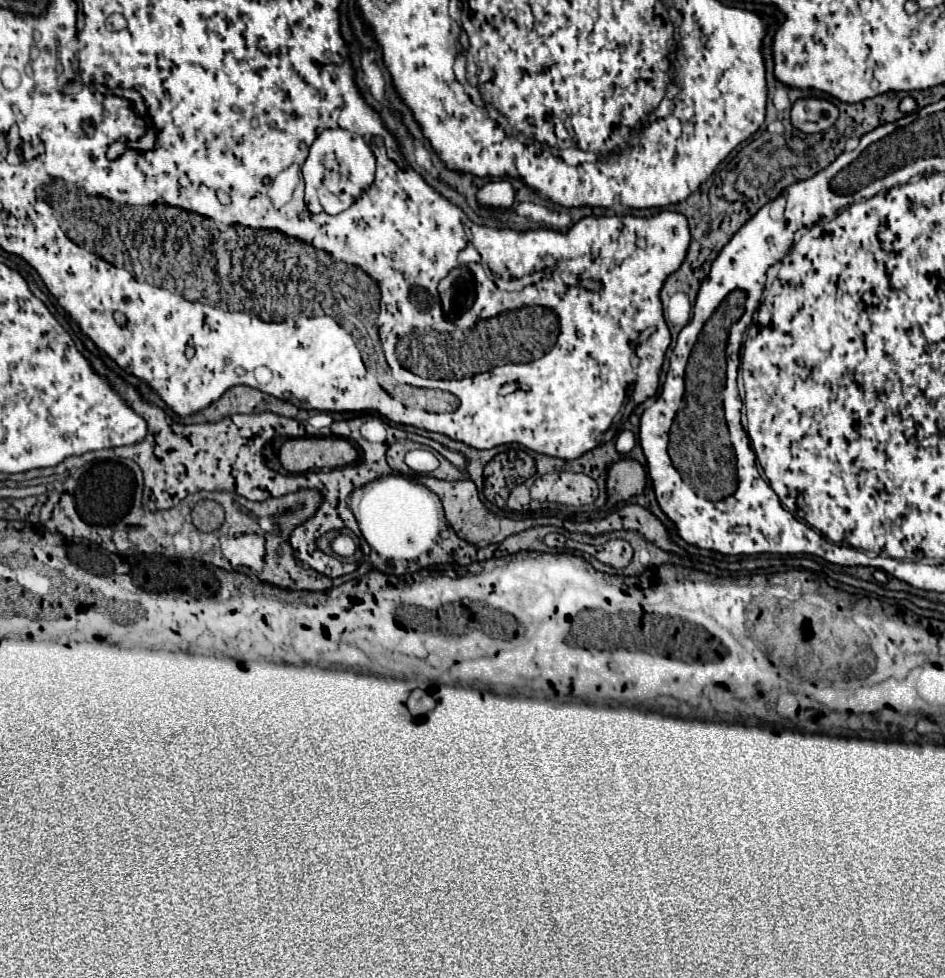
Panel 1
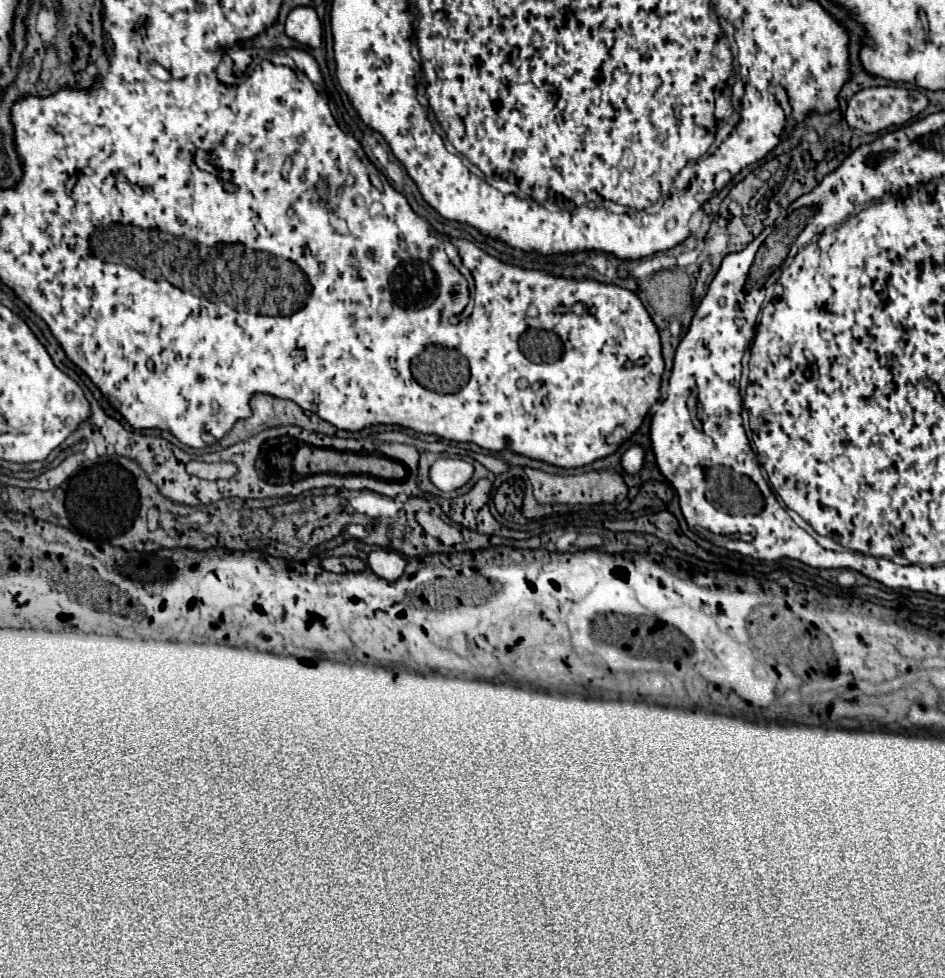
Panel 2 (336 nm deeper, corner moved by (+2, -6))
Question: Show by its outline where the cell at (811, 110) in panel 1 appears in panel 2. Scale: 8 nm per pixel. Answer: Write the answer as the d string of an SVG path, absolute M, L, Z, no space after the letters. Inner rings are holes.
M883 86L883 88L867 88L857 92L849 106L847 106L847 122L853 128L859 128L863 132L881 132L891 126L903 126L909 120L913 120L917 114L921 114L927 108L929 100L919 90L907 90L899 86Z

